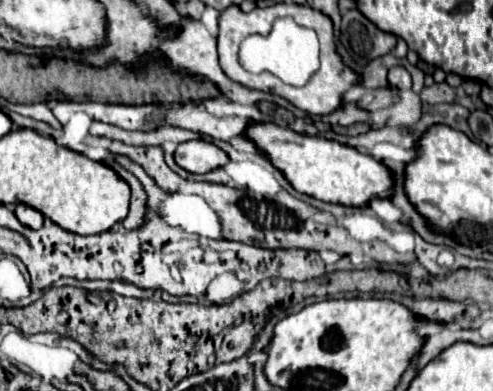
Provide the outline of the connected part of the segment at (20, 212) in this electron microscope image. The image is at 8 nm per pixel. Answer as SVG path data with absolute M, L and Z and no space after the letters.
M18 204L18 206L16 206L16 218L18 218L24 226L28 226L28 228L32 228L32 230L42 228L42 224L44 224L44 216L42 216L38 210L34 210L34 208L26 206L26 204Z

